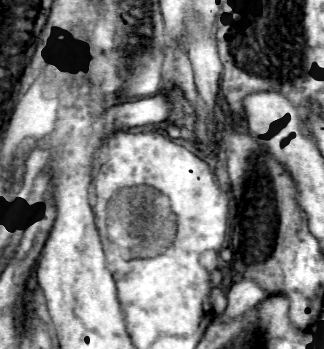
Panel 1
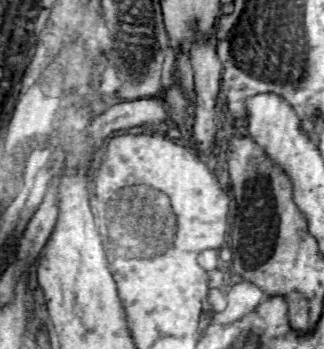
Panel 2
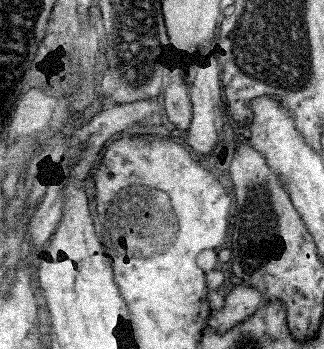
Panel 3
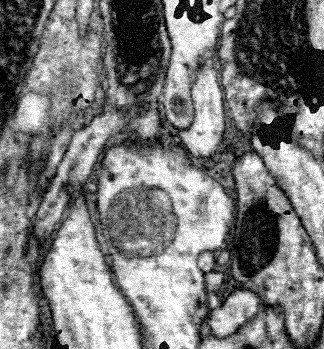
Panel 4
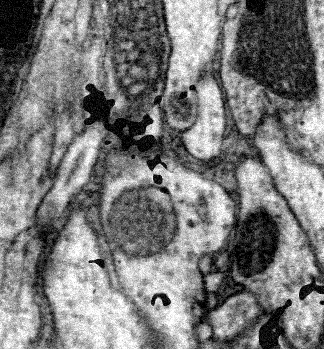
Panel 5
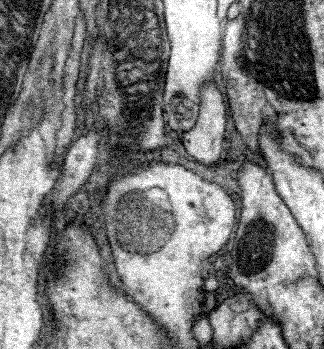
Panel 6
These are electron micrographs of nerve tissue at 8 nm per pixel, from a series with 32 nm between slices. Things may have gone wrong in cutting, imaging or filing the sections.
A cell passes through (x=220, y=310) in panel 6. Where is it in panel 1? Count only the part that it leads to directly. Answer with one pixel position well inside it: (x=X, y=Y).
(x=246, y=293)

